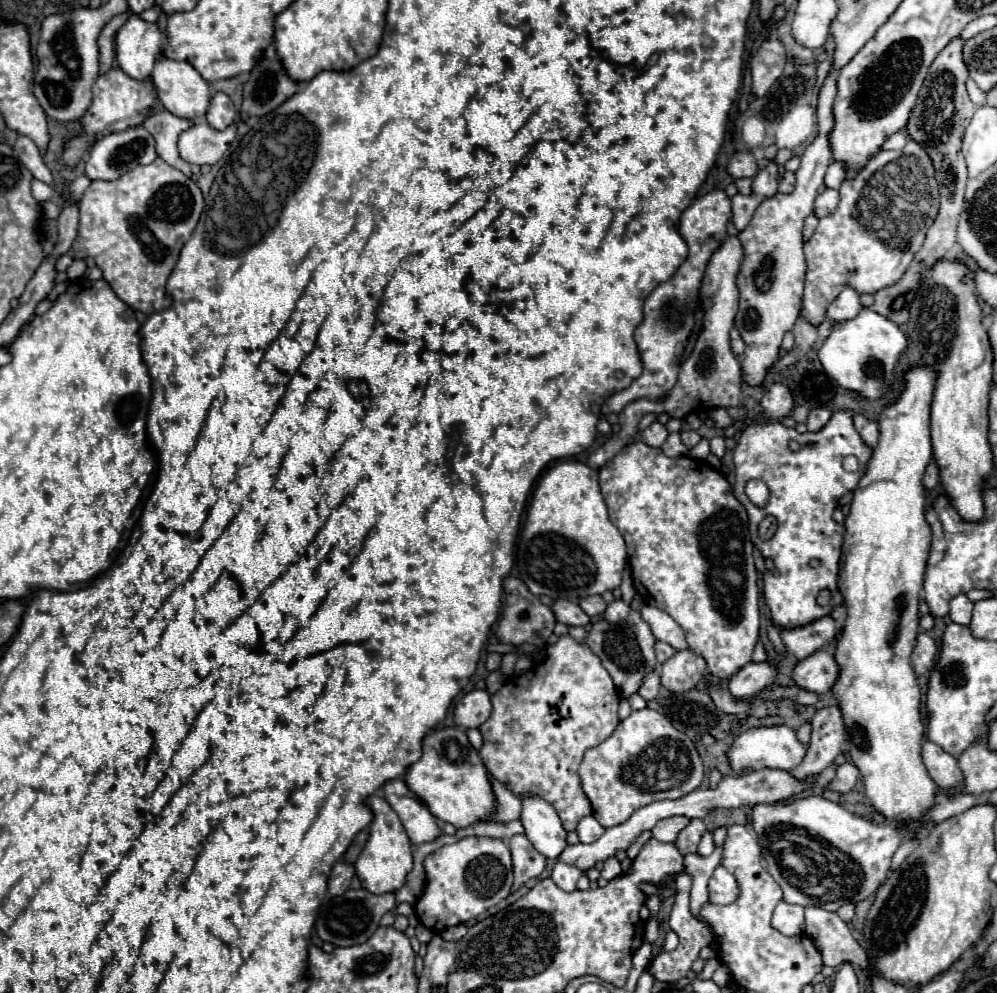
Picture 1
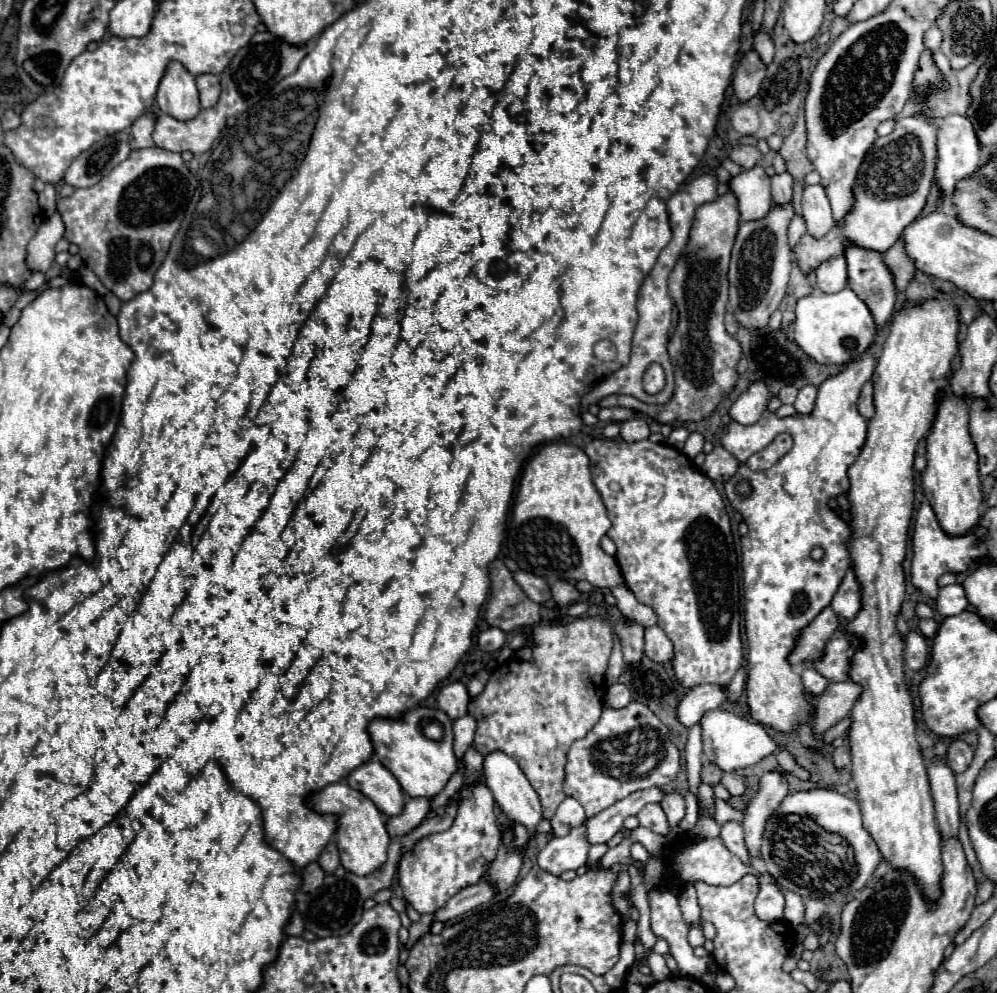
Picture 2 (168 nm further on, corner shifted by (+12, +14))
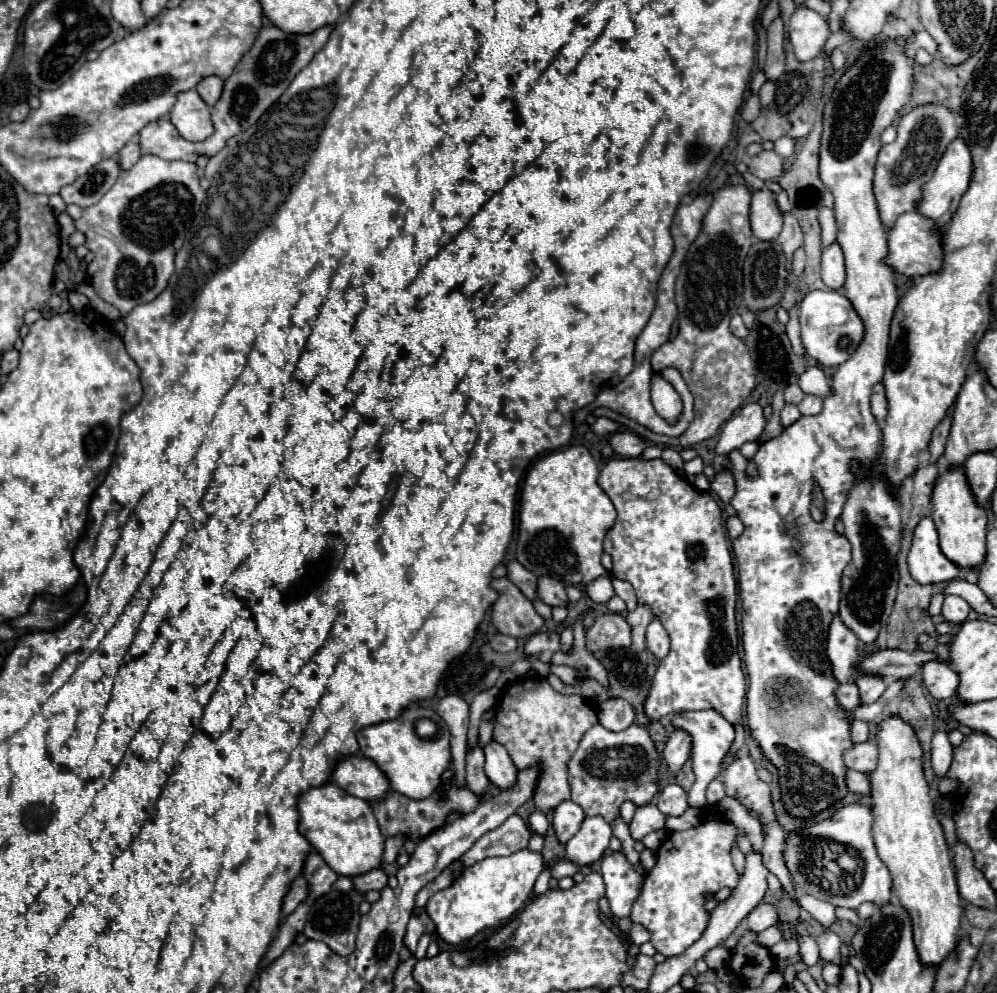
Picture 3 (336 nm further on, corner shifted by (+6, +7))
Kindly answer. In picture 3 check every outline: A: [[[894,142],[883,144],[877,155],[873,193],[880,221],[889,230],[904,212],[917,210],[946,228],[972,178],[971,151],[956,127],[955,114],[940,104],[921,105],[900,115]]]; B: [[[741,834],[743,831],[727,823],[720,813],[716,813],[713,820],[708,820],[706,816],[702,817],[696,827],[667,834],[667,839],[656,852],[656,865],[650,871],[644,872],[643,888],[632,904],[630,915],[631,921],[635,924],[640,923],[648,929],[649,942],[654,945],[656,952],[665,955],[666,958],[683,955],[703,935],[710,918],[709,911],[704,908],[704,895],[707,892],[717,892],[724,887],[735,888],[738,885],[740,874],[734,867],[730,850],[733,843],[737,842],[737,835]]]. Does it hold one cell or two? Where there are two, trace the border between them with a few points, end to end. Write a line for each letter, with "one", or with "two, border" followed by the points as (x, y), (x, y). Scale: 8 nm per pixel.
A: two, border (959, 135), (947, 145), (933, 174), (921, 187), (922, 193), (917, 209)
B: one

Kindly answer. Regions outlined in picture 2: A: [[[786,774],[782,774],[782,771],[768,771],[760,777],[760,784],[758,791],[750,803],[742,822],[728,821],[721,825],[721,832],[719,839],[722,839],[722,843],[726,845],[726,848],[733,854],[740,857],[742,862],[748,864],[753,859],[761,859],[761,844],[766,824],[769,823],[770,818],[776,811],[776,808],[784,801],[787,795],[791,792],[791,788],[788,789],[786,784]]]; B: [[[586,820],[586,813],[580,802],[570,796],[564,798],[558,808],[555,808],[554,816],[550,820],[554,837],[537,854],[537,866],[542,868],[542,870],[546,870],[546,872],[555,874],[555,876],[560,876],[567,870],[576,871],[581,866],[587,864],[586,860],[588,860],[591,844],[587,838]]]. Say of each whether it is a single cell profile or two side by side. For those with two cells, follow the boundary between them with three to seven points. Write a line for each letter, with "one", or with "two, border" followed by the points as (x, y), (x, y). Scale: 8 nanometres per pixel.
A: two, border (741, 822), (742, 839), (746, 851), (752, 859)
B: two, border (585, 823), (579, 823), (564, 835), (554, 837)

